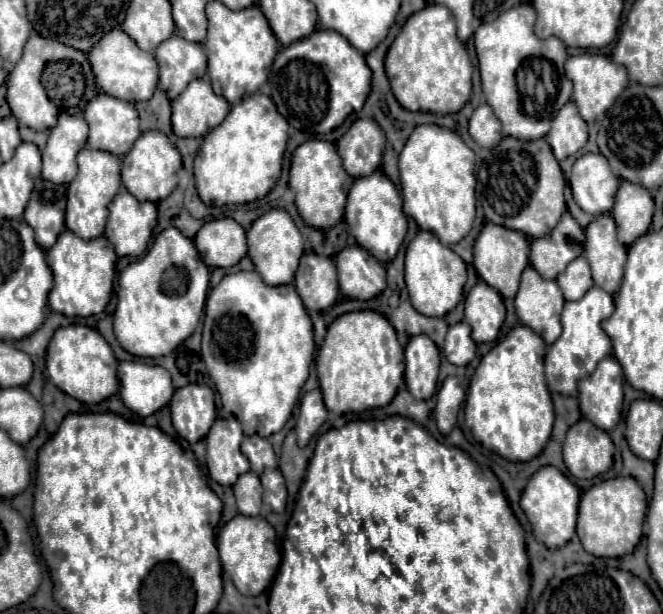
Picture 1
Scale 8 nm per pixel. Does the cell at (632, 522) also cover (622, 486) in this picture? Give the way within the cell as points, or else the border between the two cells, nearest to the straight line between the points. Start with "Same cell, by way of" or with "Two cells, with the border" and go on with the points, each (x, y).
Same cell, by way of (627, 504)

